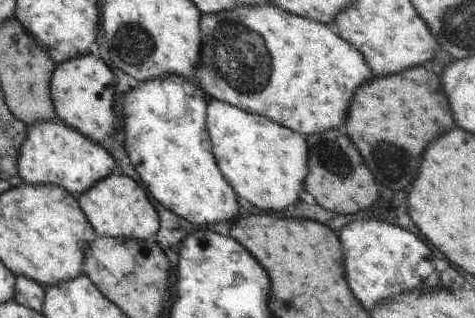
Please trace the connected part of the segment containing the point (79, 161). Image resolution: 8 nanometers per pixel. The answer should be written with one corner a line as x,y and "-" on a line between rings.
56,118
51,122
36,122
28,126
18,158
17,173
26,184
58,186
78,197
97,181
112,174
112,169
116,166
114,158
104,147
90,141
85,135

